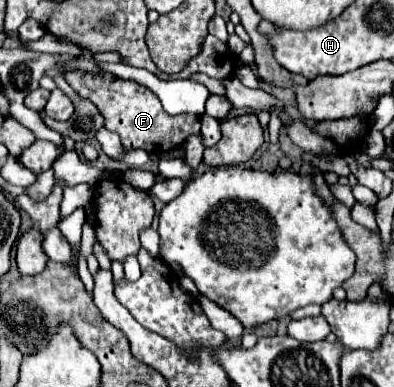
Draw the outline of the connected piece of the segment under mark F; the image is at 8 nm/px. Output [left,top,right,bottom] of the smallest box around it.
[63,71,201,155]

